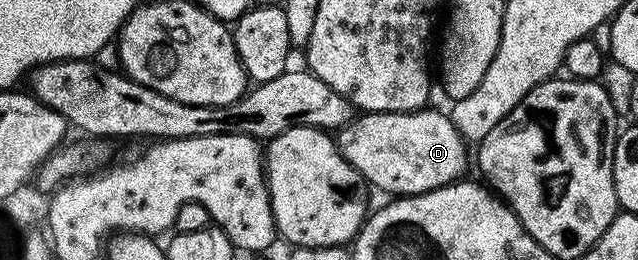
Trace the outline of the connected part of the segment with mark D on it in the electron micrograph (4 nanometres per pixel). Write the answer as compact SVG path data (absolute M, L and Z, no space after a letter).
M433 108L417 109L414 113L354 116L352 121L336 130L339 151L374 190L393 193L389 195L429 193L462 180L466 176L465 164L471 161L470 154L469 157L465 154L467 142L453 126L452 116Z

